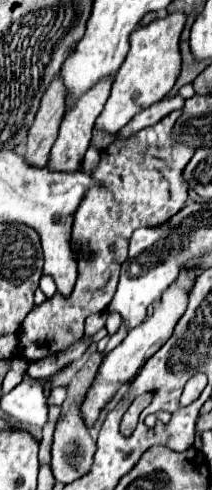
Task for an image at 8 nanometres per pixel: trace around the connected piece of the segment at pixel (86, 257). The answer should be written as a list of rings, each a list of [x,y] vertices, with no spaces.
[[[173,111],[129,139],[115,139],[101,153],[101,163],[93,171],[93,177],[99,179],[105,189],[93,187],[93,191],[87,191],[73,223],[73,241],[79,247],[79,277],[75,287],[69,297],[55,291],[53,297],[33,307],[23,319],[17,331],[19,357],[33,363],[47,359],[49,355],[63,353],[77,343],[85,333],[85,319],[107,309],[119,281],[121,263],[127,259],[133,231],[139,227],[165,223],[185,205],[187,183],[181,173],[191,159],[193,149],[171,139],[171,127],[179,115],[181,111]]]

